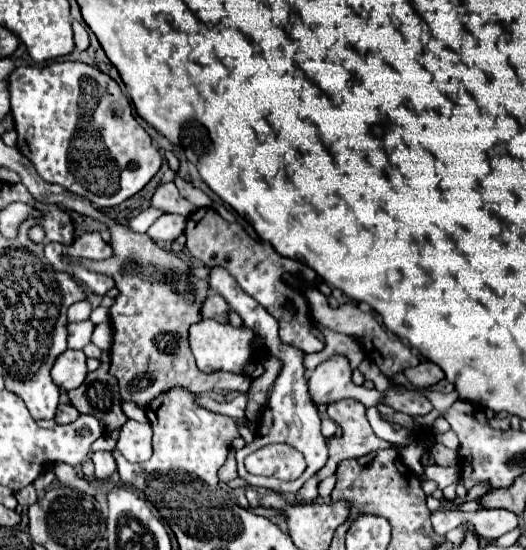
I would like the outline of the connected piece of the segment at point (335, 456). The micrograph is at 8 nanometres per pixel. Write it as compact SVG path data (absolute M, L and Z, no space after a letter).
M341 400L341 402L335 402L329 406L329 418L341 428L341 434L337 436L331 436L327 438L327 448L329 448L329 460L327 464L315 474L319 480L325 480L327 476L335 474L335 466L337 462L345 460L345 458L361 458L365 454L369 454L371 450L379 450L379 448L393 448L395 444L387 442L387 440L381 440L375 436L369 420L367 420L367 408L359 402L359 400Z

